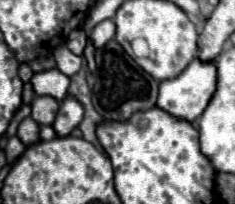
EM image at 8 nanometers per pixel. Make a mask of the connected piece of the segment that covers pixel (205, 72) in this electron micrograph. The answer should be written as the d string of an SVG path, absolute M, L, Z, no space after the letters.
M194 58L192 64L188 64L188 68L180 76L176 76L172 80L164 80L160 84L160 94L158 94L156 106L178 120L194 122L204 112L204 108L208 106L214 90L216 90L216 66L214 66L214 62L212 64L200 64L200 60Z

